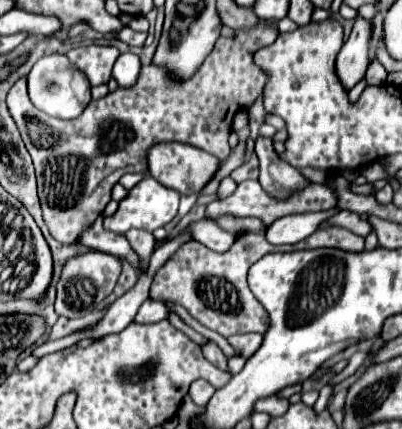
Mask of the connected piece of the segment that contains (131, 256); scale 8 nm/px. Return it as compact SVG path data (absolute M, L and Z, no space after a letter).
M101 213L97 220L93 222L93 226L87 228L79 236L79 242L83 246L87 246L87 248L93 248L93 250L99 250L99 252L109 252L109 254L115 254L115 256L125 258L132 266L137 267L139 256L129 246L125 234L117 234L117 232L105 230L103 228L103 219Z

